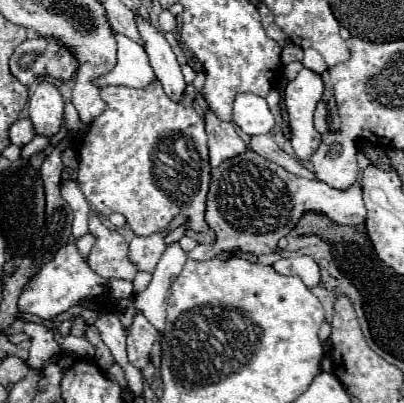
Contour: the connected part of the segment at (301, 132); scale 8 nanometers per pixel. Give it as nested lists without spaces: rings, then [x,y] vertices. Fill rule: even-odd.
[[[303,68],[295,80],[287,82],[285,106],[291,124],[291,146],[299,160],[309,160],[321,144],[321,134],[313,128],[313,112],[323,96],[319,74]]]

